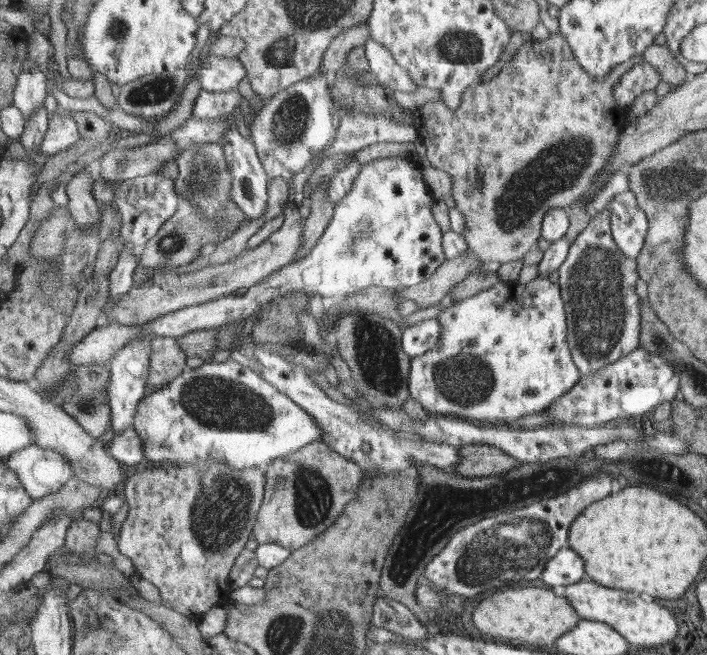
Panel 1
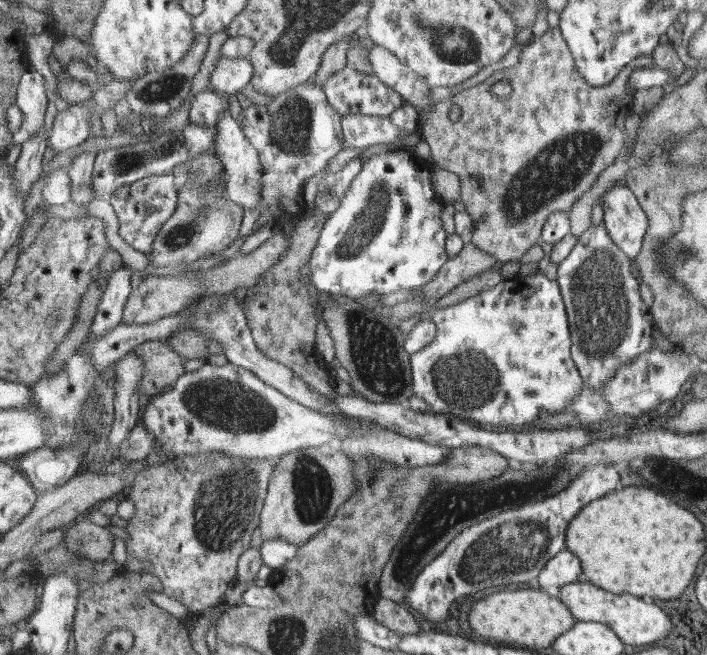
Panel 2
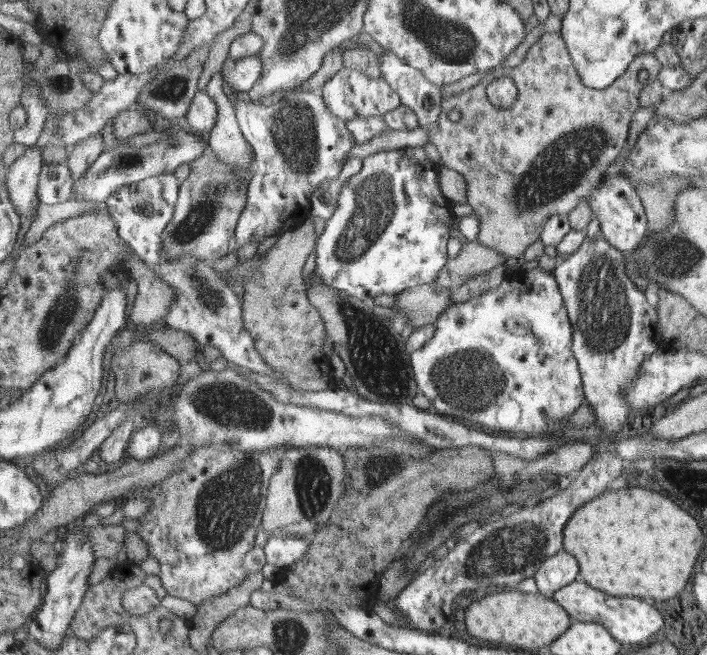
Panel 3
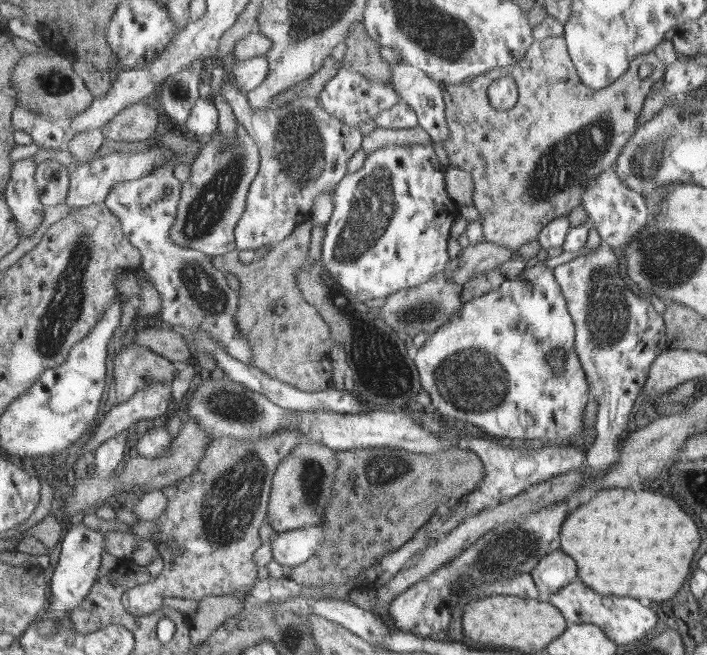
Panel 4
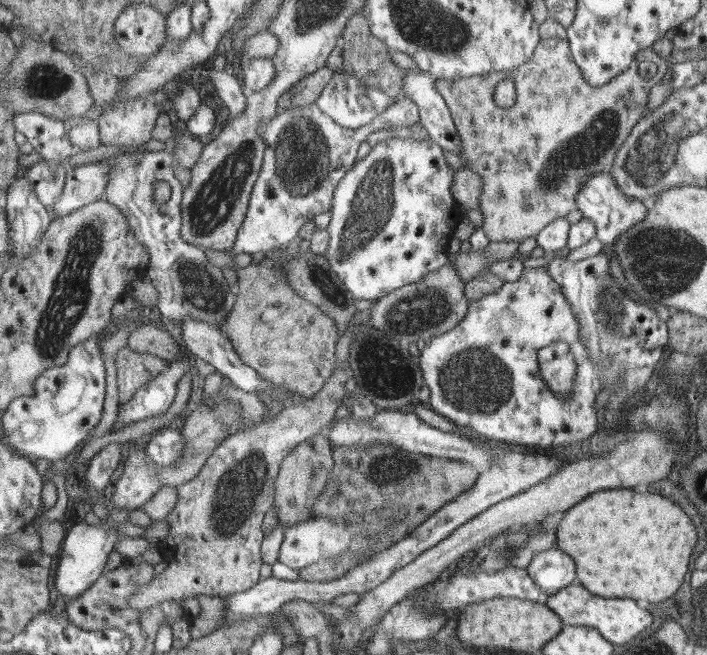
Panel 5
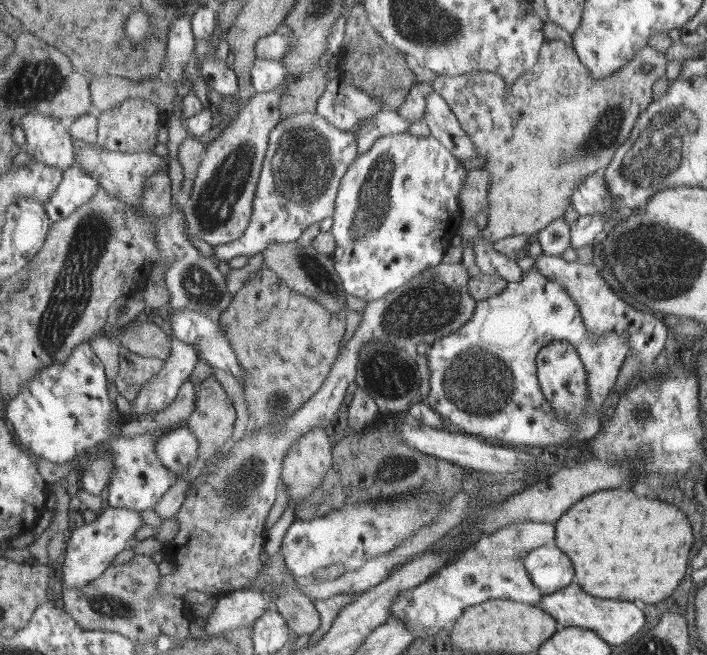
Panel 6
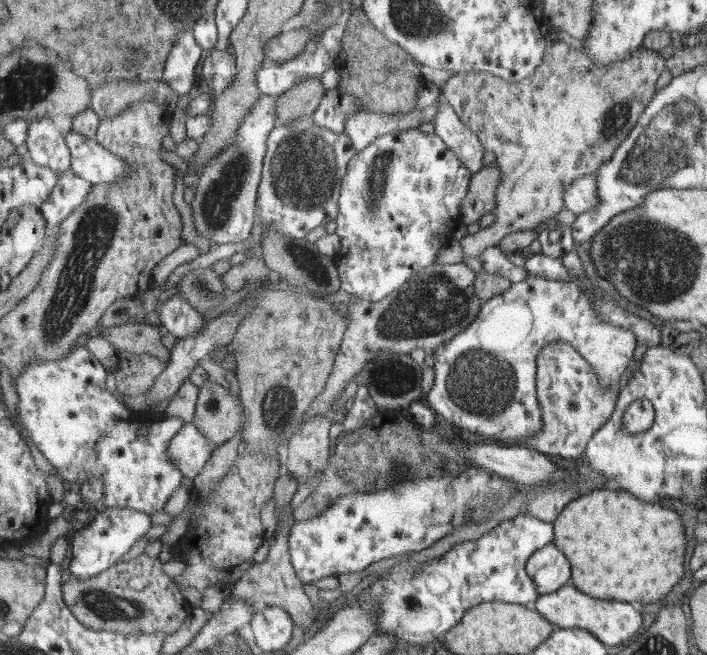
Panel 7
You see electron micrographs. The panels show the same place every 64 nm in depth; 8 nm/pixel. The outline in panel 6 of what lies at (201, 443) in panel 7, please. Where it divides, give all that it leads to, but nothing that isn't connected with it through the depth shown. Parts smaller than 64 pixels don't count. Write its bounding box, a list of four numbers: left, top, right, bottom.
[157,424,199,472]

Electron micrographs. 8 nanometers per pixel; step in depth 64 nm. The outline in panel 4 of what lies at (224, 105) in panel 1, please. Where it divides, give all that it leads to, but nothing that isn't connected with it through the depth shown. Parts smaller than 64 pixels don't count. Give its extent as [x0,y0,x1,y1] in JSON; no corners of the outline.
[184,97,219,135]

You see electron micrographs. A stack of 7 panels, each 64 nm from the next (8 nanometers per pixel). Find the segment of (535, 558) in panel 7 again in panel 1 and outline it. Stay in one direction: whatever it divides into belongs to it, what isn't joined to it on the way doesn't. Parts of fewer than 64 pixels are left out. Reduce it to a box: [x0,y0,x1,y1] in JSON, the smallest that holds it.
[541,546,587,591]

